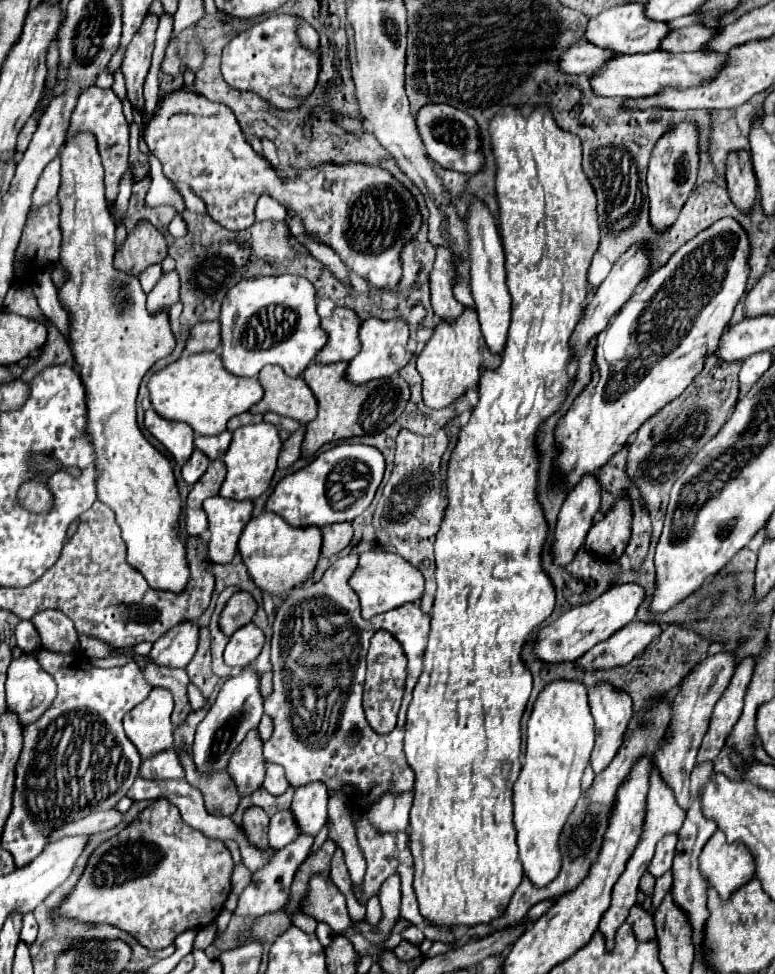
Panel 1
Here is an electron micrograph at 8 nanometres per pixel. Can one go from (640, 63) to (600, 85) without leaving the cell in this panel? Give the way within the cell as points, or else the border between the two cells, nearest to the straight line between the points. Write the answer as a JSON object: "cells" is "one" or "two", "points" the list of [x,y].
{"cells":"one","points":[[621,76]]}

